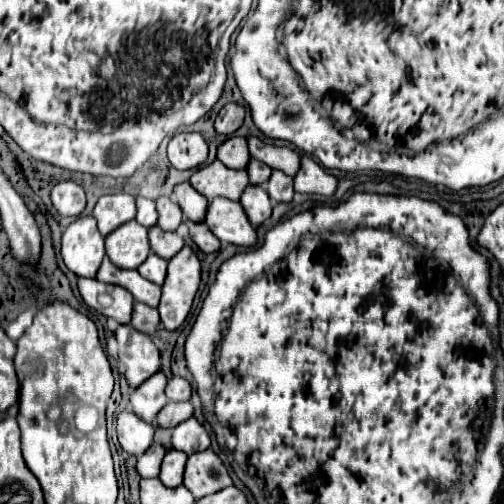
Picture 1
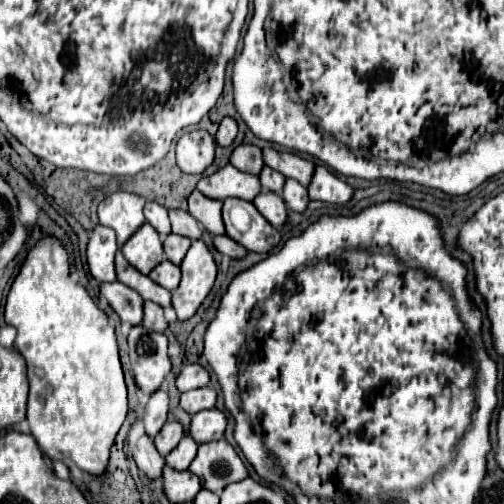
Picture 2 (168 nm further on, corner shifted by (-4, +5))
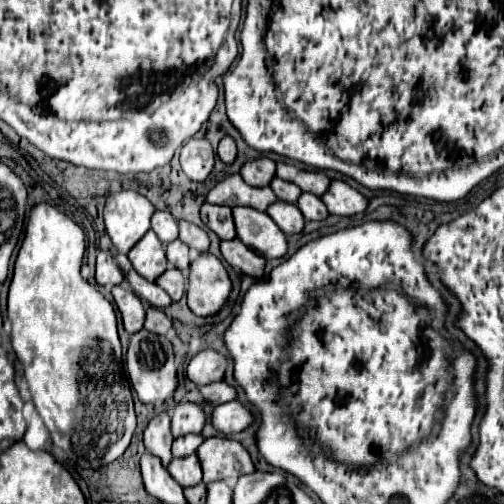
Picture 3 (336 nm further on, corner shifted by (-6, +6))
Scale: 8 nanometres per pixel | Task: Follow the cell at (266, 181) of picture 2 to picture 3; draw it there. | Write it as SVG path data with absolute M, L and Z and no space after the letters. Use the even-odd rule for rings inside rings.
M274 179L272 181L272 191L276 193L276 197L280 199L280 201L286 201L286 203L296 203L298 201L298 197L300 197L300 189L294 185L294 183L288 183L288 181L282 181L282 179Z

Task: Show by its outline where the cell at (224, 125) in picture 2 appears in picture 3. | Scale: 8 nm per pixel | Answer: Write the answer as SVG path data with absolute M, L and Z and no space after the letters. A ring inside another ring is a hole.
M224 137L224 139L220 141L220 145L218 145L218 157L220 157L222 163L226 163L226 165L234 163L234 159L236 159L236 143L234 143L232 137Z

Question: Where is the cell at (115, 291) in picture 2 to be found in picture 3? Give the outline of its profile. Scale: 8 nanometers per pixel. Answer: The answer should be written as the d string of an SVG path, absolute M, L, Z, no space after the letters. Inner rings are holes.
M118 285L112 289L112 295L114 295L114 301L120 309L120 315L122 315L122 323L124 323L124 329L132 335L136 331L140 331L144 327L144 305L142 301L124 285Z

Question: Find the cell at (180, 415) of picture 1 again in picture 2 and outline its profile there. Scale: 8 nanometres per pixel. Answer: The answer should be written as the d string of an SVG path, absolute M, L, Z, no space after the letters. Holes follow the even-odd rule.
M196 388L190 392L184 392L180 396L180 406L188 412L188 414L196 414L200 410L208 410L214 408L216 402L216 390L212 388Z

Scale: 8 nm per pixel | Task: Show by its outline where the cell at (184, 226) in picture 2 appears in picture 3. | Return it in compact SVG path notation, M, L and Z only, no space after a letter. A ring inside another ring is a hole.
M180 221L180 241L186 243L196 253L206 253L210 247L210 239L208 239L206 231L188 221Z

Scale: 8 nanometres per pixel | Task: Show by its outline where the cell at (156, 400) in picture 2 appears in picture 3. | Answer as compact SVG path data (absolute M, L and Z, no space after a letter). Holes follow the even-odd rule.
M162 413L158 417L154 417L146 431L144 431L144 447L150 455L158 457L162 461L162 465L166 467L172 459L172 453L170 453L170 445L172 445L174 437L170 433L170 417L168 413Z

